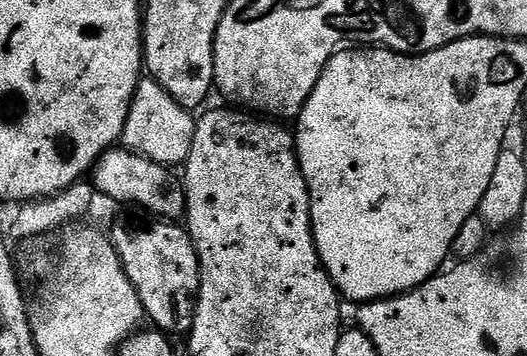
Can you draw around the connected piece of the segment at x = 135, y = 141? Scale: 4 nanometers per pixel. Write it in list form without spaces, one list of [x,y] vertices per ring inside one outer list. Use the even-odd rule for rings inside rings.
[[[144,77],[139,81],[136,93],[132,97],[132,105],[128,109],[128,121],[124,121],[124,129],[120,140],[127,151],[134,151],[144,158],[158,162],[171,169],[185,164],[188,153],[192,153],[192,137],[194,136],[195,116],[187,108],[181,107],[156,80]]]

